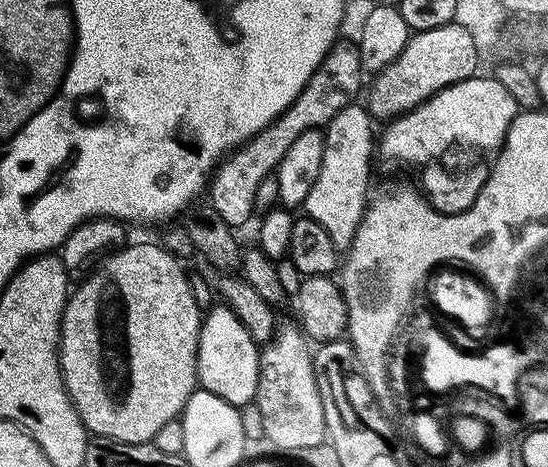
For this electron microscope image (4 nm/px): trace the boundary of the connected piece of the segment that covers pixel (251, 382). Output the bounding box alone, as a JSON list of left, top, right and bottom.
[197,304,260,407]

